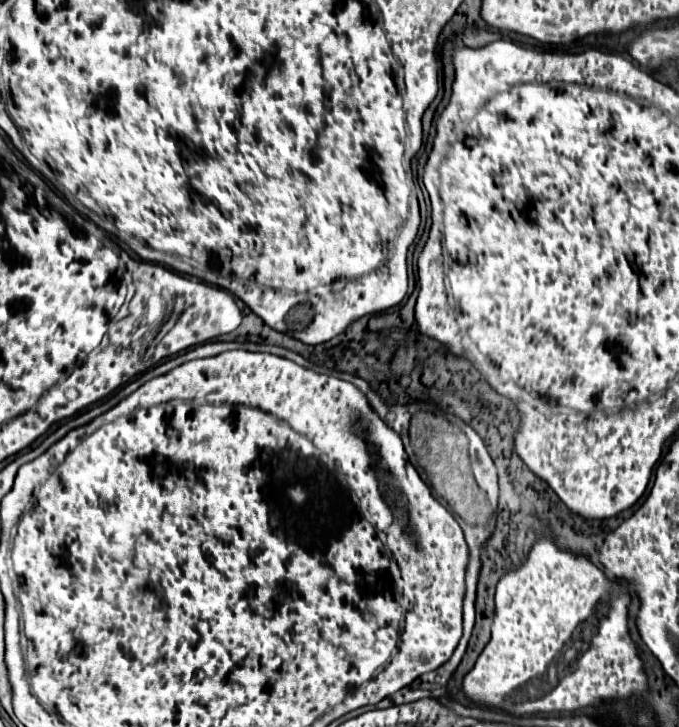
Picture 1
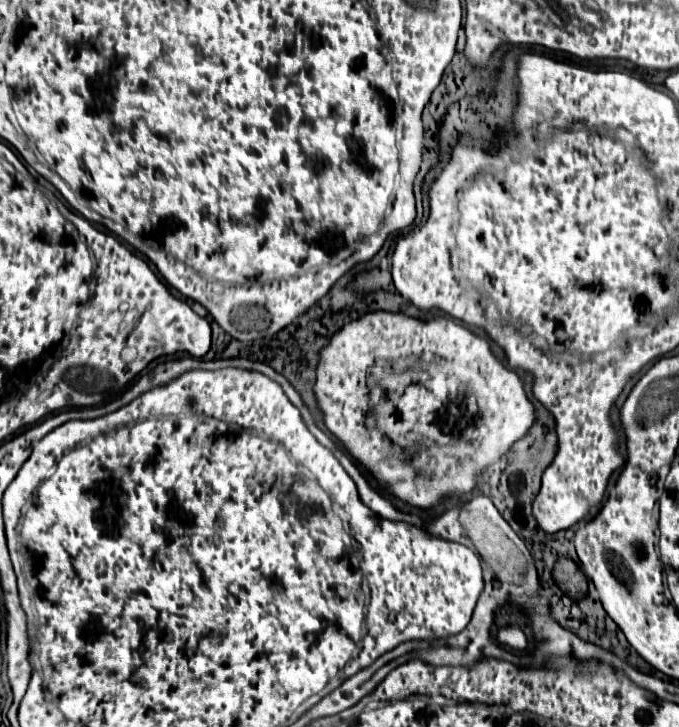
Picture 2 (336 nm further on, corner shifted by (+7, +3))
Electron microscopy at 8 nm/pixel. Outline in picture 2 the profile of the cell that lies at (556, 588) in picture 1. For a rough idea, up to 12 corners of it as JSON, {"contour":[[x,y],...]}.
{"contour":[[518,626],[502,628],[498,642],[514,650],[526,648],[526,636]]}

